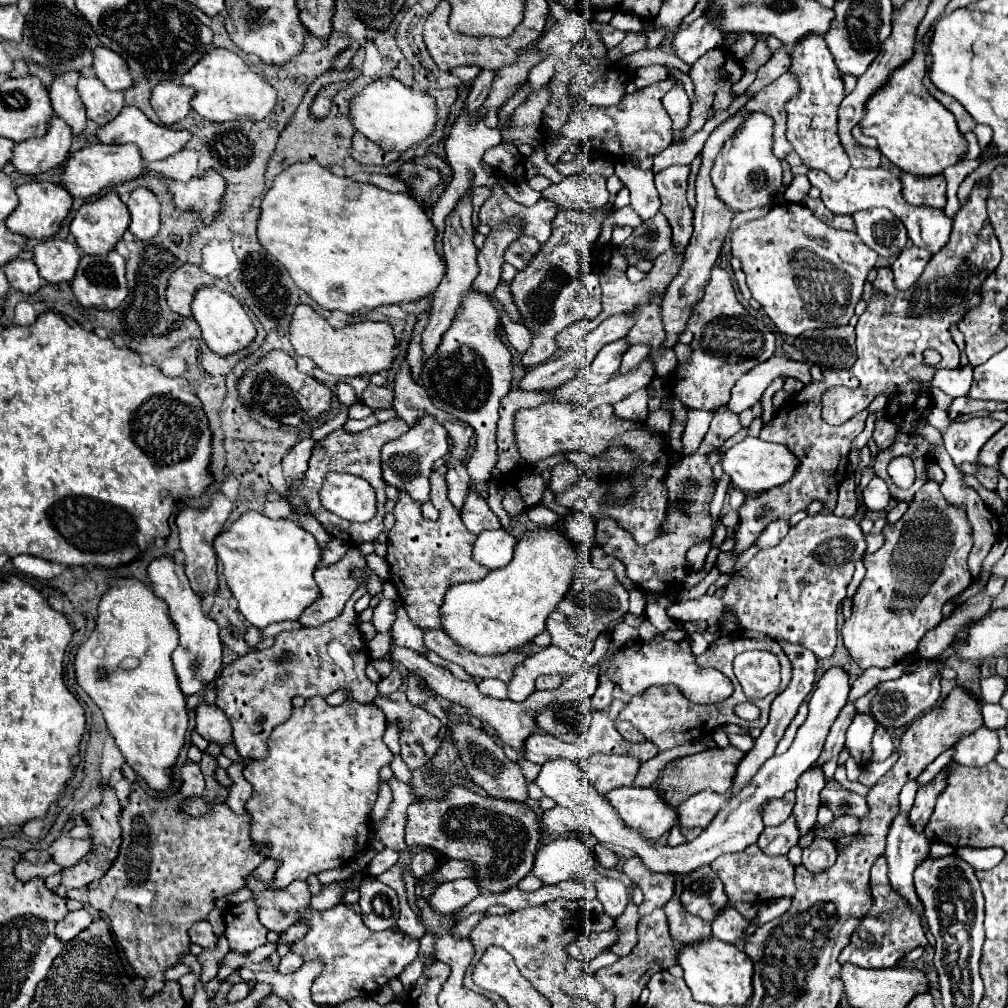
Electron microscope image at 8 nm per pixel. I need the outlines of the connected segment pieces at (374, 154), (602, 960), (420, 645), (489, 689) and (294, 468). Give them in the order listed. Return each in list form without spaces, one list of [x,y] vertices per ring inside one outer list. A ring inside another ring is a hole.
[[[362,134],[354,136],[350,156],[360,164],[378,164],[378,166],[386,166],[400,158],[398,152],[384,152],[378,144],[374,144],[372,140],[368,140]]]
[[[606,951],[599,954],[590,964],[587,964],[586,969],[578,974],[578,977],[581,976],[594,976],[595,972],[600,968],[607,967],[615,963],[619,957],[612,952]]]
[[[398,602],[398,618],[392,626],[392,634],[394,634],[394,642],[398,646],[404,646],[404,648],[410,648],[422,656],[426,656],[426,646],[424,646],[424,632],[414,626],[410,620],[408,620],[408,614],[404,610],[404,606]]]
[[[482,680],[478,688],[490,698],[506,698],[506,686],[500,680]]]
[[[304,438],[284,456],[282,470],[284,470],[284,476],[286,476],[286,486],[288,488],[290,488],[290,480],[298,480],[300,482],[304,478],[312,448],[314,448],[314,440],[312,438]]]

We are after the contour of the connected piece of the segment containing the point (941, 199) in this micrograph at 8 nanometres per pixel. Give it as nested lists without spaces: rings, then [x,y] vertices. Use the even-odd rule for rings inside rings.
[[[902,172],[902,194],[910,204],[922,204],[932,208],[944,208],[946,206],[946,180],[942,176],[932,178],[918,178]]]

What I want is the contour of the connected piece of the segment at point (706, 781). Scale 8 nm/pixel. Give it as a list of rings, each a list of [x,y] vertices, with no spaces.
[[[736,746],[728,748],[716,748],[716,750],[704,750],[694,756],[684,756],[680,760],[674,760],[666,766],[662,776],[658,778],[658,792],[670,802],[670,804],[680,804],[688,796],[700,792],[700,790],[714,790],[714,792],[728,792],[730,790],[730,780],[734,780],[734,764],[742,760],[746,752],[738,750]]]

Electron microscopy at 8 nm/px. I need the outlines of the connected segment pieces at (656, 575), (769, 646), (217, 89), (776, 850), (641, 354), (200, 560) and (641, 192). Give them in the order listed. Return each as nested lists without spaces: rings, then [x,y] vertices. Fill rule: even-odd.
[[[722,406],[714,412],[714,420],[710,424],[710,430],[706,432],[702,444],[694,450],[694,454],[680,458],[666,476],[666,488],[674,492],[674,500],[670,500],[668,512],[666,512],[666,524],[662,528],[662,534],[648,542],[646,546],[638,546],[630,532],[624,532],[618,524],[614,524],[612,518],[598,520],[596,522],[596,548],[602,548],[606,554],[616,556],[624,566],[630,580],[638,584],[642,592],[658,592],[658,594],[676,594],[682,590],[684,578],[688,576],[688,564],[686,564],[686,550],[694,546],[696,542],[706,540],[712,534],[712,522],[708,512],[704,512],[704,500],[706,496],[714,496],[712,486],[712,466],[708,462],[708,454],[718,450],[728,438],[732,438],[742,428],[738,414],[730,412],[728,406]]]
[[[750,630],[728,632],[726,636],[716,638],[708,646],[708,650],[696,658],[696,662],[702,668],[716,668],[716,670],[724,670],[726,676],[734,676],[732,660],[736,654],[746,652],[746,650],[770,650],[778,656],[778,660],[782,664],[782,676],[784,676],[782,684],[780,684],[780,692],[782,692],[792,678],[792,664],[790,664],[788,656],[784,654],[782,646],[762,632],[750,632]]]
[[[224,48],[208,52],[190,72],[182,76],[182,84],[196,88],[192,108],[212,122],[264,120],[274,110],[278,98],[276,90],[264,78],[260,78],[238,54]]]
[[[790,816],[784,824],[776,828],[764,828],[764,832],[758,838],[758,846],[768,856],[786,856],[792,846],[796,846],[800,840],[800,832],[794,824],[794,816]]]
[[[636,344],[629,348],[629,350],[622,357],[622,362],[619,368],[621,374],[627,374],[630,370],[634,370],[644,358],[649,354],[650,349],[645,344]]]
[[[218,492],[218,494],[214,494],[212,504],[208,508],[182,508],[182,512],[176,516],[176,526],[178,526],[178,532],[180,532],[180,546],[182,546],[182,552],[186,554],[186,560],[184,560],[186,576],[190,580],[192,590],[200,598],[206,598],[208,594],[216,594],[216,590],[218,590],[216,554],[214,554],[214,548],[212,548],[212,542],[222,532],[231,510],[230,500],[222,492]]]
[[[628,160],[617,161],[616,176],[630,190],[630,206],[640,214],[642,220],[652,218],[660,210],[660,198],[654,186],[652,170],[642,170]]]

